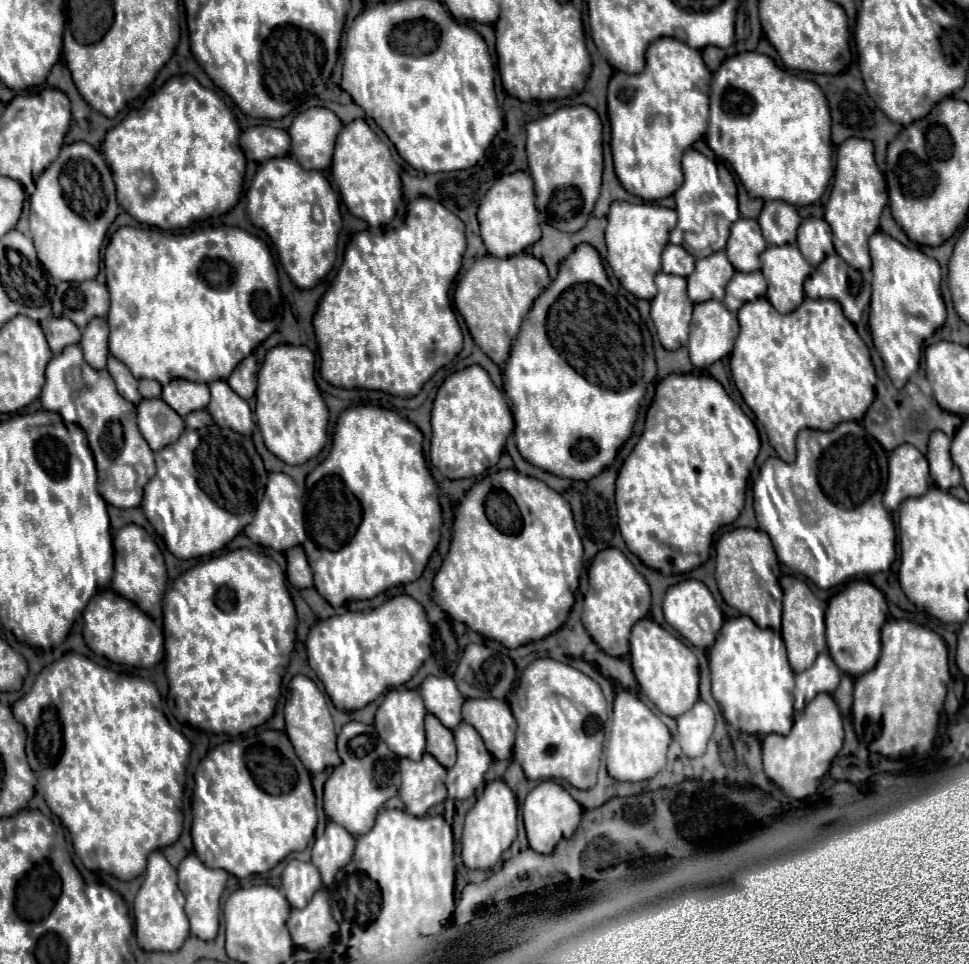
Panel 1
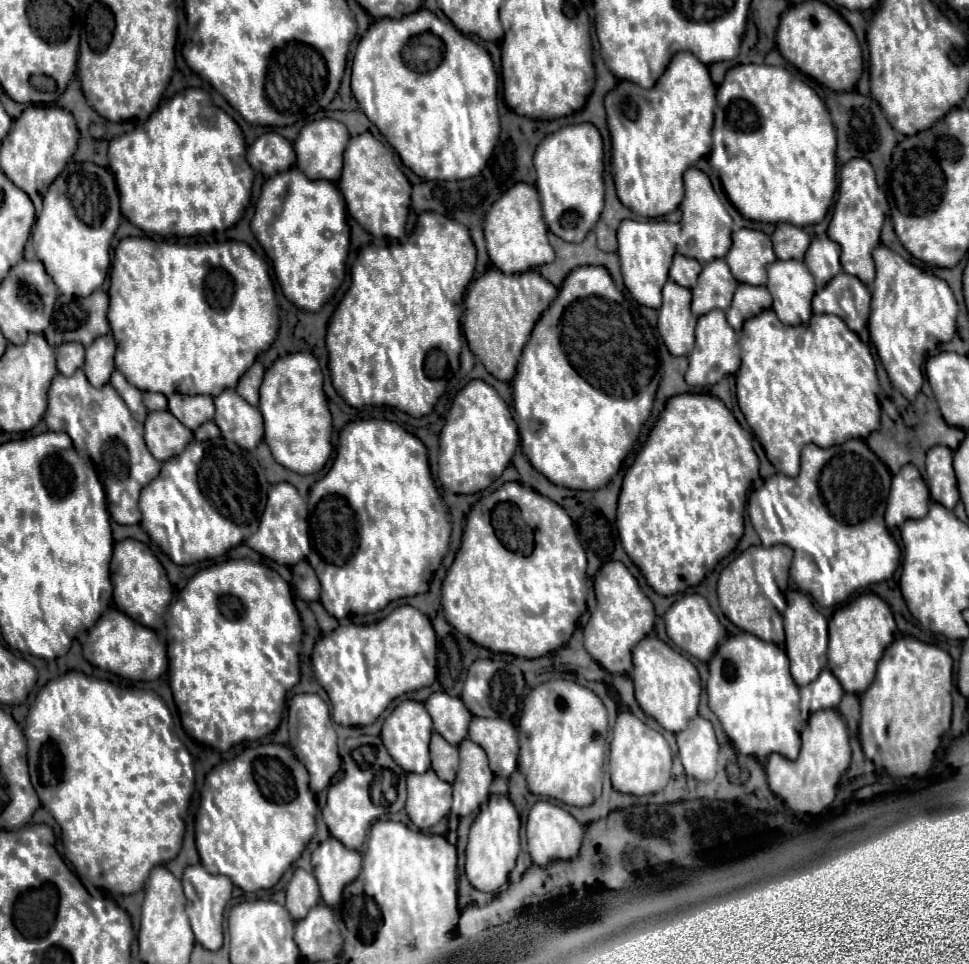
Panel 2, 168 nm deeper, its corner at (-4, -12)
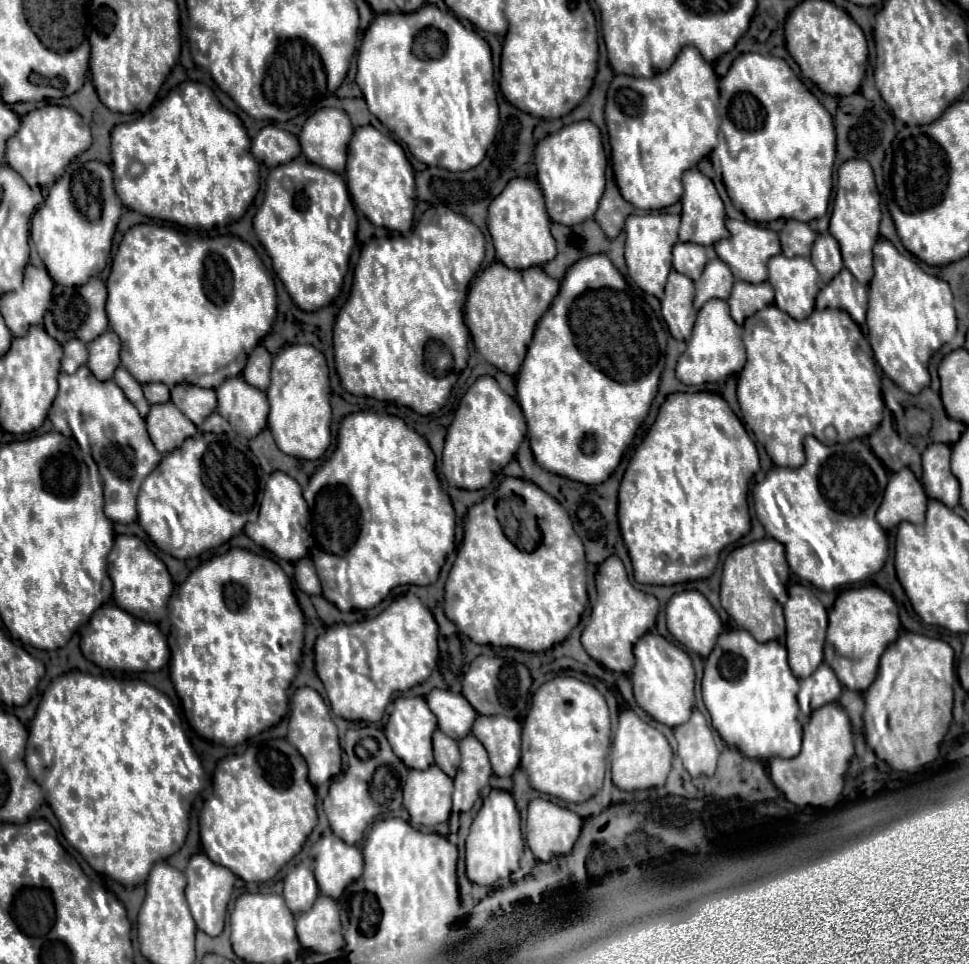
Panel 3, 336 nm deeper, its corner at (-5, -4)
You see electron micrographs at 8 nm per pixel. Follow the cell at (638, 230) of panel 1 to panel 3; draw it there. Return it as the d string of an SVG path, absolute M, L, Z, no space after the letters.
M657 212L657 214L633 214L625 222L625 260L629 268L629 276L633 282L645 290L647 294L653 294L657 298L663 296L663 288L667 282L667 274L671 270L671 250L677 244L677 232L679 232L679 216Z

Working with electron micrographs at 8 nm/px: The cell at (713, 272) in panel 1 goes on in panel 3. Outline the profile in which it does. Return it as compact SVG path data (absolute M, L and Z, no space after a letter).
M719 258L709 260L709 264L705 266L705 272L695 282L697 292L695 292L693 306L699 310L707 300L713 300L713 298L727 300L733 284L735 284L735 276L731 274L731 268Z

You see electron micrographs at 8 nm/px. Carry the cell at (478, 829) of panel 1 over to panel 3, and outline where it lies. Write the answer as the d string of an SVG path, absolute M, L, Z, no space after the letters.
M491 790L481 810L477 812L467 836L467 878L479 886L489 886L497 880L509 878L509 874L519 870L523 848L519 810L513 796L505 790Z

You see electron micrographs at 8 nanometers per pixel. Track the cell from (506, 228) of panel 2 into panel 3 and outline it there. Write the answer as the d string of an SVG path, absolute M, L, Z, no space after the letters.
M513 178L505 190L489 206L489 234L497 252L497 260L507 268L525 270L531 266L543 266L555 258L555 238L551 236L551 220L545 212L543 192L537 182L527 178Z

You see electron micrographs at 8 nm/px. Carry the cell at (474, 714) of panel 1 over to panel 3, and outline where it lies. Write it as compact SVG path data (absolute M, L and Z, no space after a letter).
M477 716L473 736L485 744L493 772L511 776L521 760L521 723L507 716Z

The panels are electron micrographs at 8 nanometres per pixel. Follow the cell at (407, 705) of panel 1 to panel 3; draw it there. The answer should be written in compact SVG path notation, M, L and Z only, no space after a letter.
M399 696L393 702L393 712L385 724L385 736L395 752L395 756L407 766L415 770L425 770L433 764L433 750L431 750L431 736L437 728L437 718L429 710L425 698L421 696Z

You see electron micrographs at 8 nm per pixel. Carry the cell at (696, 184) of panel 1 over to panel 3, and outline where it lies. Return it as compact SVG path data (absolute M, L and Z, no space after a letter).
M697 168L687 170L683 174L683 214L681 214L681 230L679 230L679 240L681 242L695 242L701 246L713 246L713 240L721 240L721 236L729 236L725 232L725 208L719 198L713 182L701 174Z

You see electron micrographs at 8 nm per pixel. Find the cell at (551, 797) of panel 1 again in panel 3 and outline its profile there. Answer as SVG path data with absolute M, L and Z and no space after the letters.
M537 798L537 800L529 802L525 840L527 840L531 852L535 854L535 858L539 862L551 862L551 860L557 860L557 858L571 852L575 840L579 838L581 824L583 824L583 820L575 812L571 812L567 808L561 808L561 806L553 804L553 802L549 802L549 800Z

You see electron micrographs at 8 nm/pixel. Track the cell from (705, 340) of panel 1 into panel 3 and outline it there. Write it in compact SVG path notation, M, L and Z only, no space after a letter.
M709 300L697 314L693 334L687 340L687 350L679 356L675 376L687 386L699 386L707 382L725 382L729 376L741 372L745 366L745 346L741 340L741 328L729 314L725 300Z

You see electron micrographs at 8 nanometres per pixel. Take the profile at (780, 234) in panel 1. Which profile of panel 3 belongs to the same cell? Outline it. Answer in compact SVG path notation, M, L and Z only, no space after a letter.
M787 220L783 230L779 232L781 248L785 256L809 256L811 246L815 242L817 234L809 228L809 224L799 220Z

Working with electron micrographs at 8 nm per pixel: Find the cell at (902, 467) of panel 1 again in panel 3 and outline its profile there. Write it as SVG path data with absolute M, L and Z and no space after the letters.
M903 468L889 478L883 502L877 510L877 522L883 530L893 530L905 520L911 524L921 524L921 520L925 520L927 502L929 498L915 474L909 468Z

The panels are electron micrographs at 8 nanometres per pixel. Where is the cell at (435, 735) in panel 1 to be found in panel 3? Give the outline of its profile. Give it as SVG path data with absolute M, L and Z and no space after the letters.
M441 730L433 734L433 754L435 754L435 764L449 776L453 778L457 768L459 768L459 748L457 742L449 736L445 736Z

